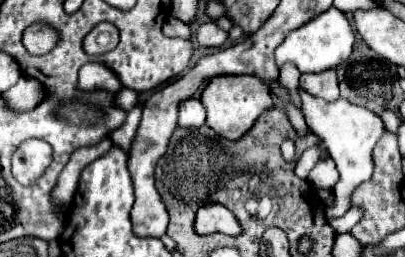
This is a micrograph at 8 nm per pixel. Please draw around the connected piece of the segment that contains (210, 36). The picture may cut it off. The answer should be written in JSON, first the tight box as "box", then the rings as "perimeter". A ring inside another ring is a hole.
{"box":[197,21,227,47],"perimeter":[[[207,21],[197,29],[197,41],[205,47],[221,47],[227,39],[227,33],[215,25],[215,21]]]}

